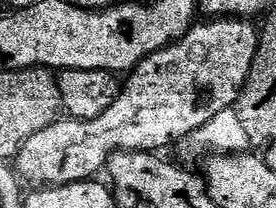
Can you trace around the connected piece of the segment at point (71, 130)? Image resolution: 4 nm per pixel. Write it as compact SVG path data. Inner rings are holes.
M214 17L209 21L195 22L190 32L183 37L183 39L179 39L177 43L171 43L170 46L160 49L156 53L152 53L147 59L138 63L138 66L135 67L133 71L129 72L127 79L130 80L128 80L127 83L125 80L125 82L121 84L118 92L118 99L112 101L112 105L108 105L108 109L104 109L104 113L100 113L100 117L96 117L95 119L60 117L52 125L48 125L48 129L40 129L40 133L28 137L28 141L24 141L24 145L19 149L16 156L16 171L20 176L21 182L23 184L31 183L29 186L34 189L63 187L64 185L72 185L73 183L85 183L93 180L95 176L97 176L94 174L96 174L101 167L103 170L103 168L107 166L111 155L114 155L118 151L148 151L151 153L158 153L163 150L161 147L168 146L173 139L182 139L182 141L189 140L192 132L200 130L208 121L212 121L216 117L216 113L224 113L225 111L231 110L231 108L237 104L240 93L244 89L244 85L250 76L252 61L258 52L260 31L257 26L254 28L252 24L253 22L251 22L250 19L236 19L233 17Z

